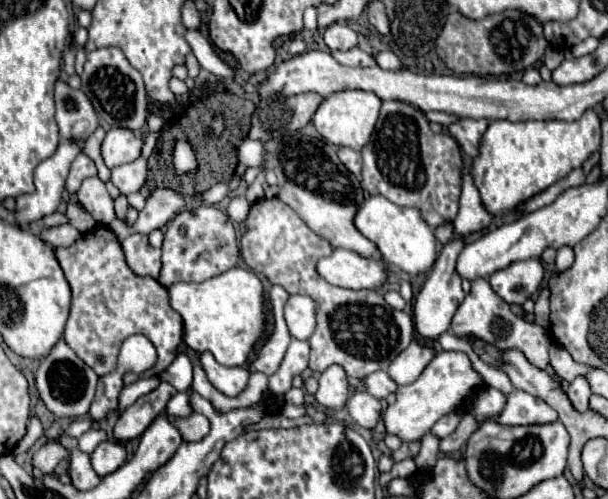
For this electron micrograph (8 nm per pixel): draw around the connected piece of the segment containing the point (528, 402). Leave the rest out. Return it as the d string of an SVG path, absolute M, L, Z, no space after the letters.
M527 391L509 393L507 407L501 411L497 423L503 425L535 425L557 421L557 411L543 403L543 399L527 395Z

